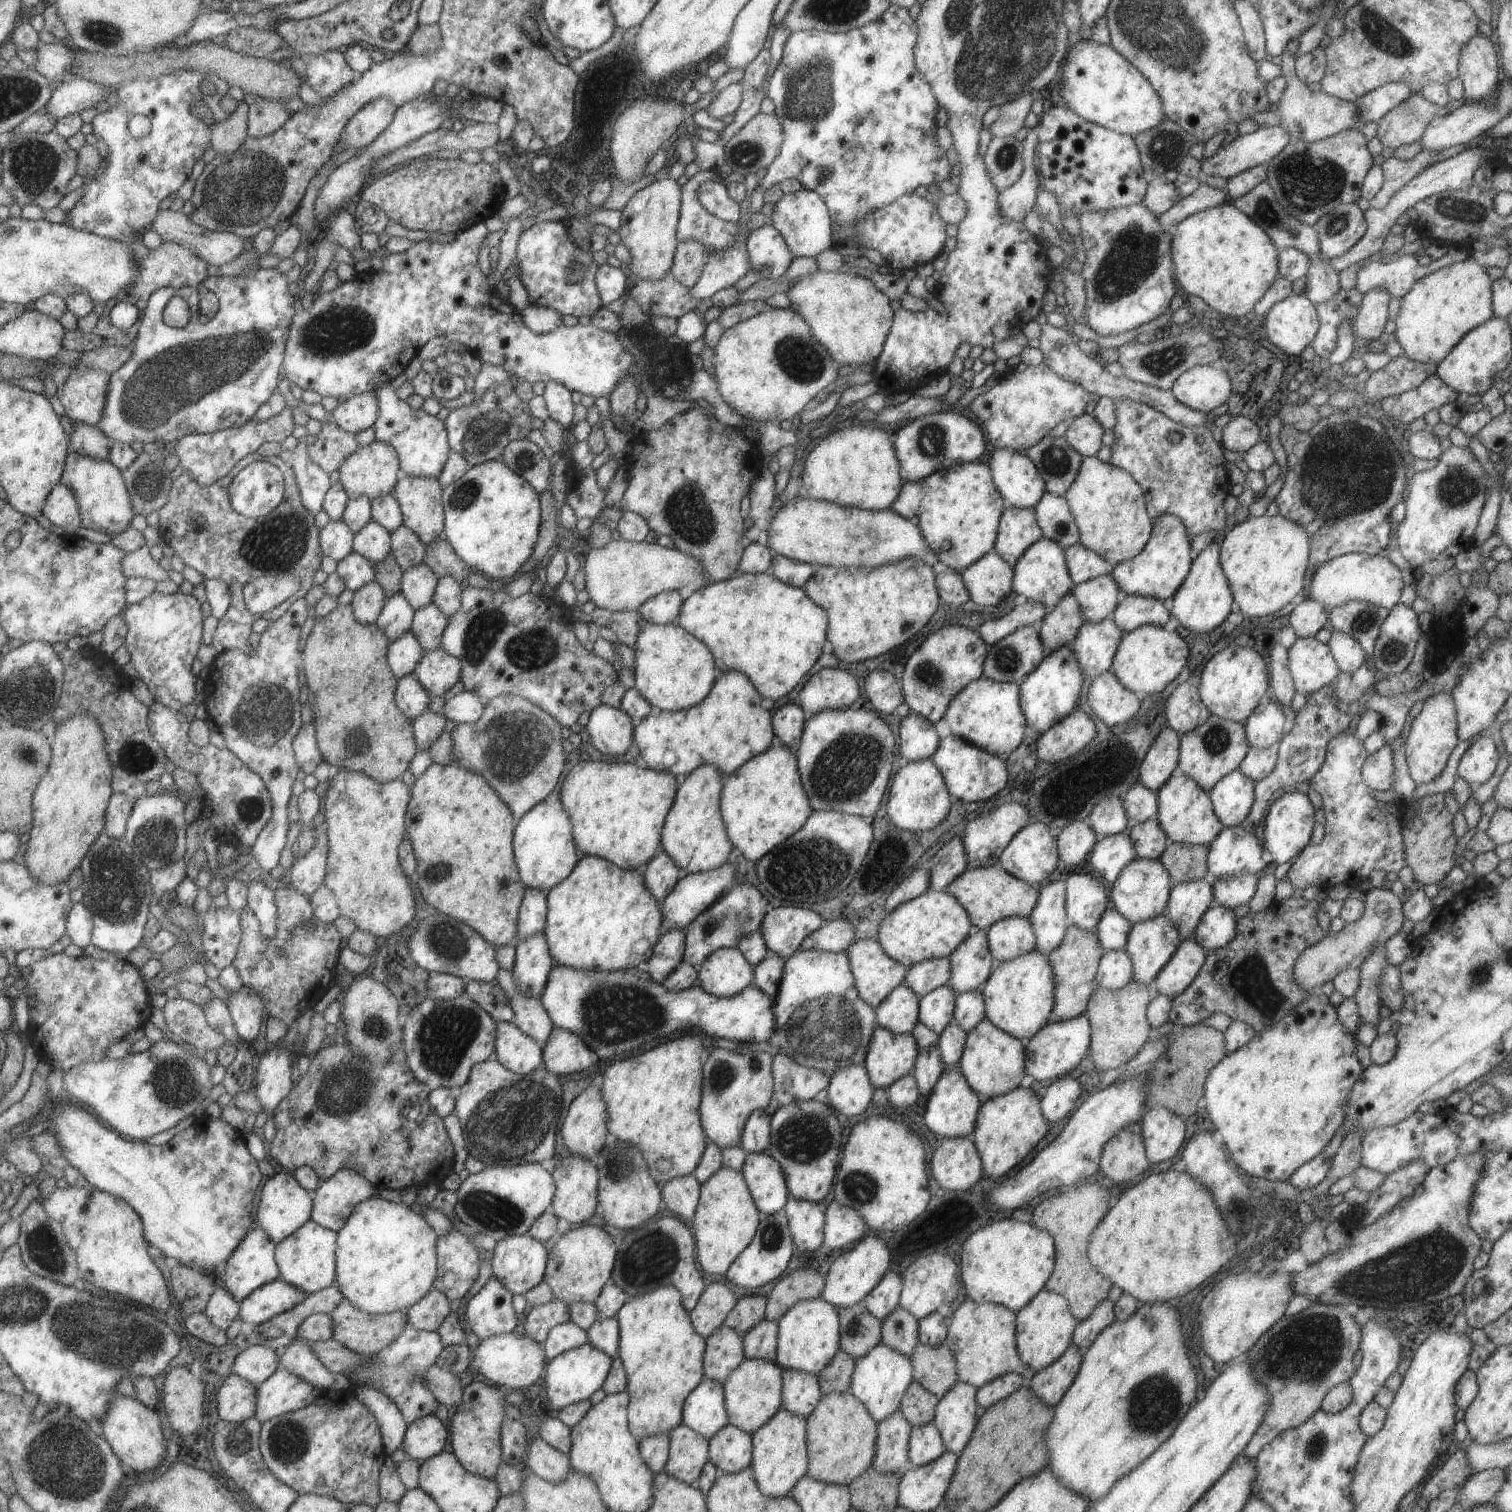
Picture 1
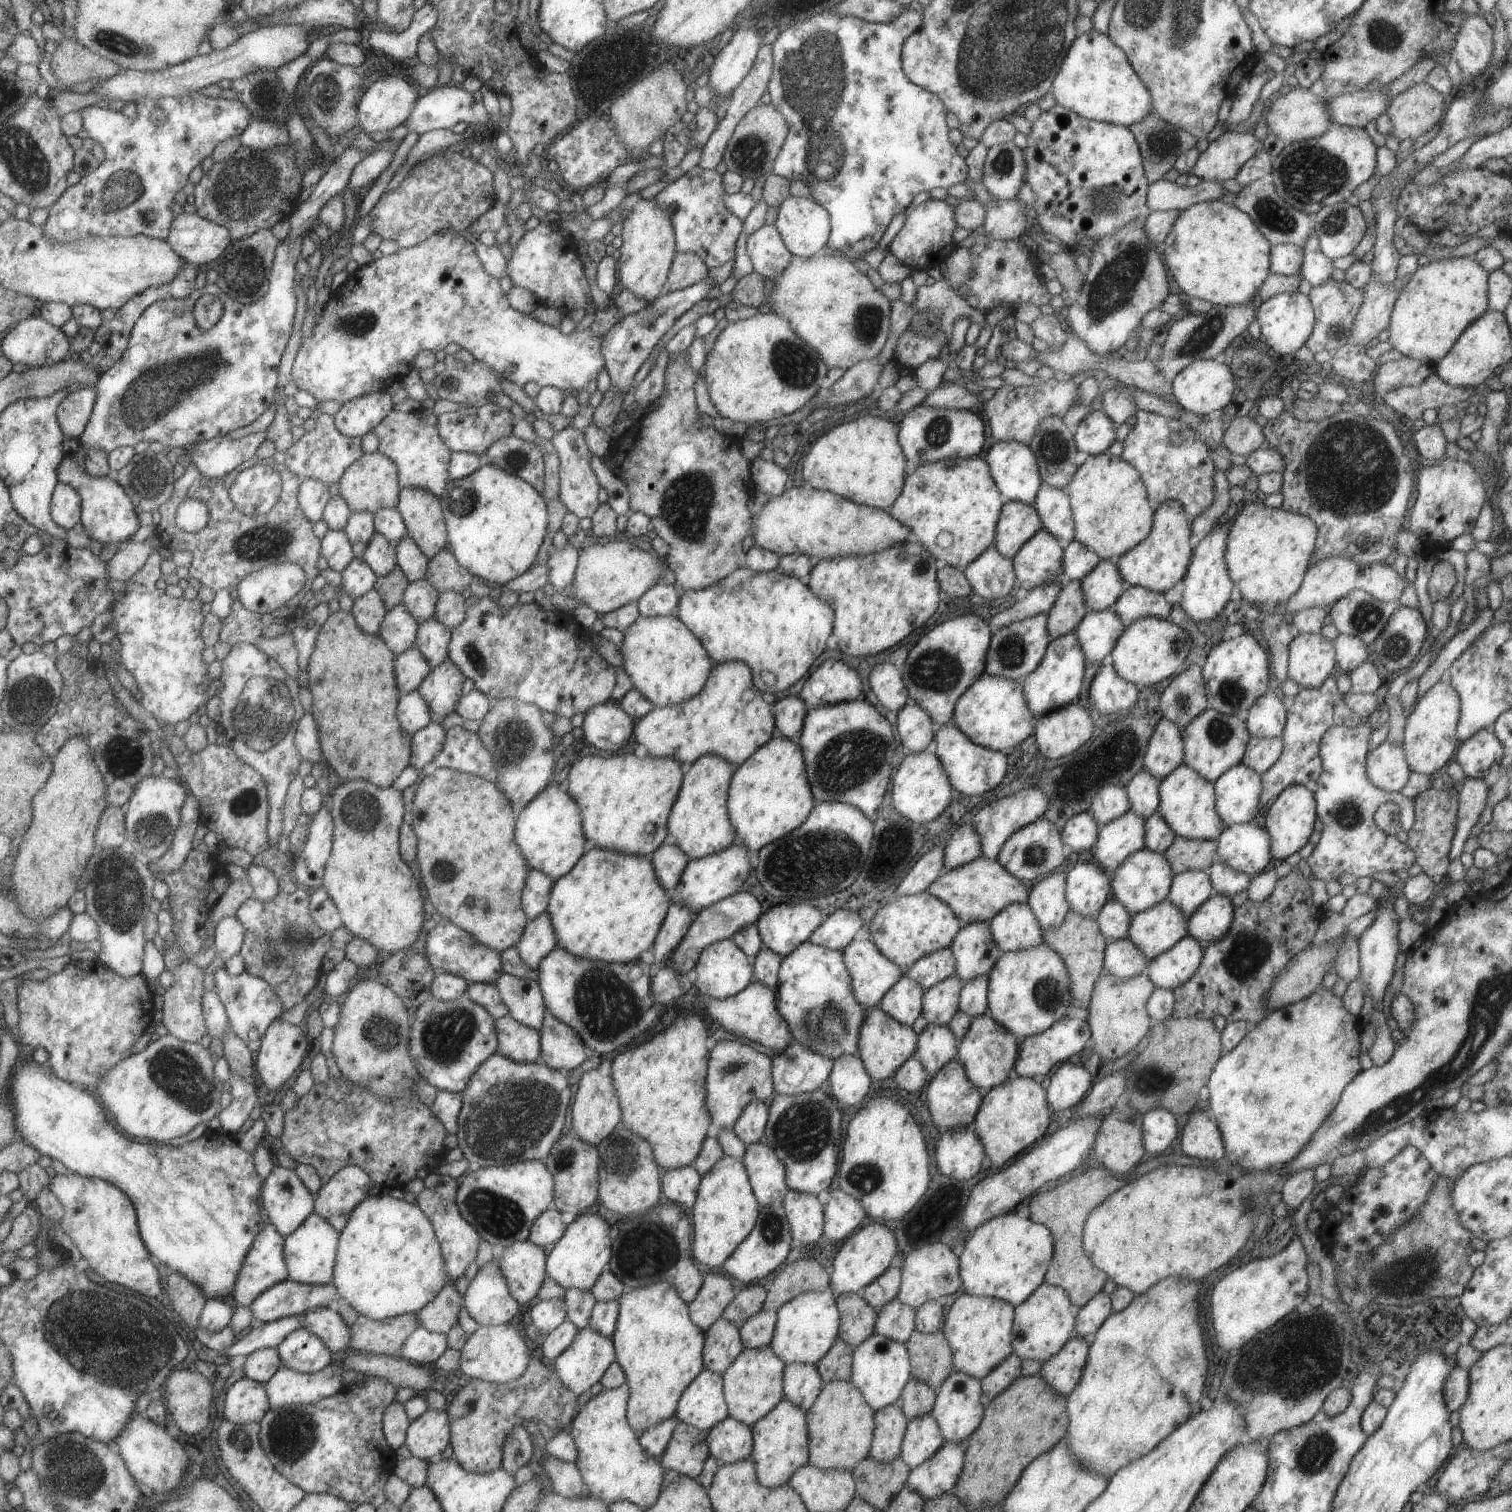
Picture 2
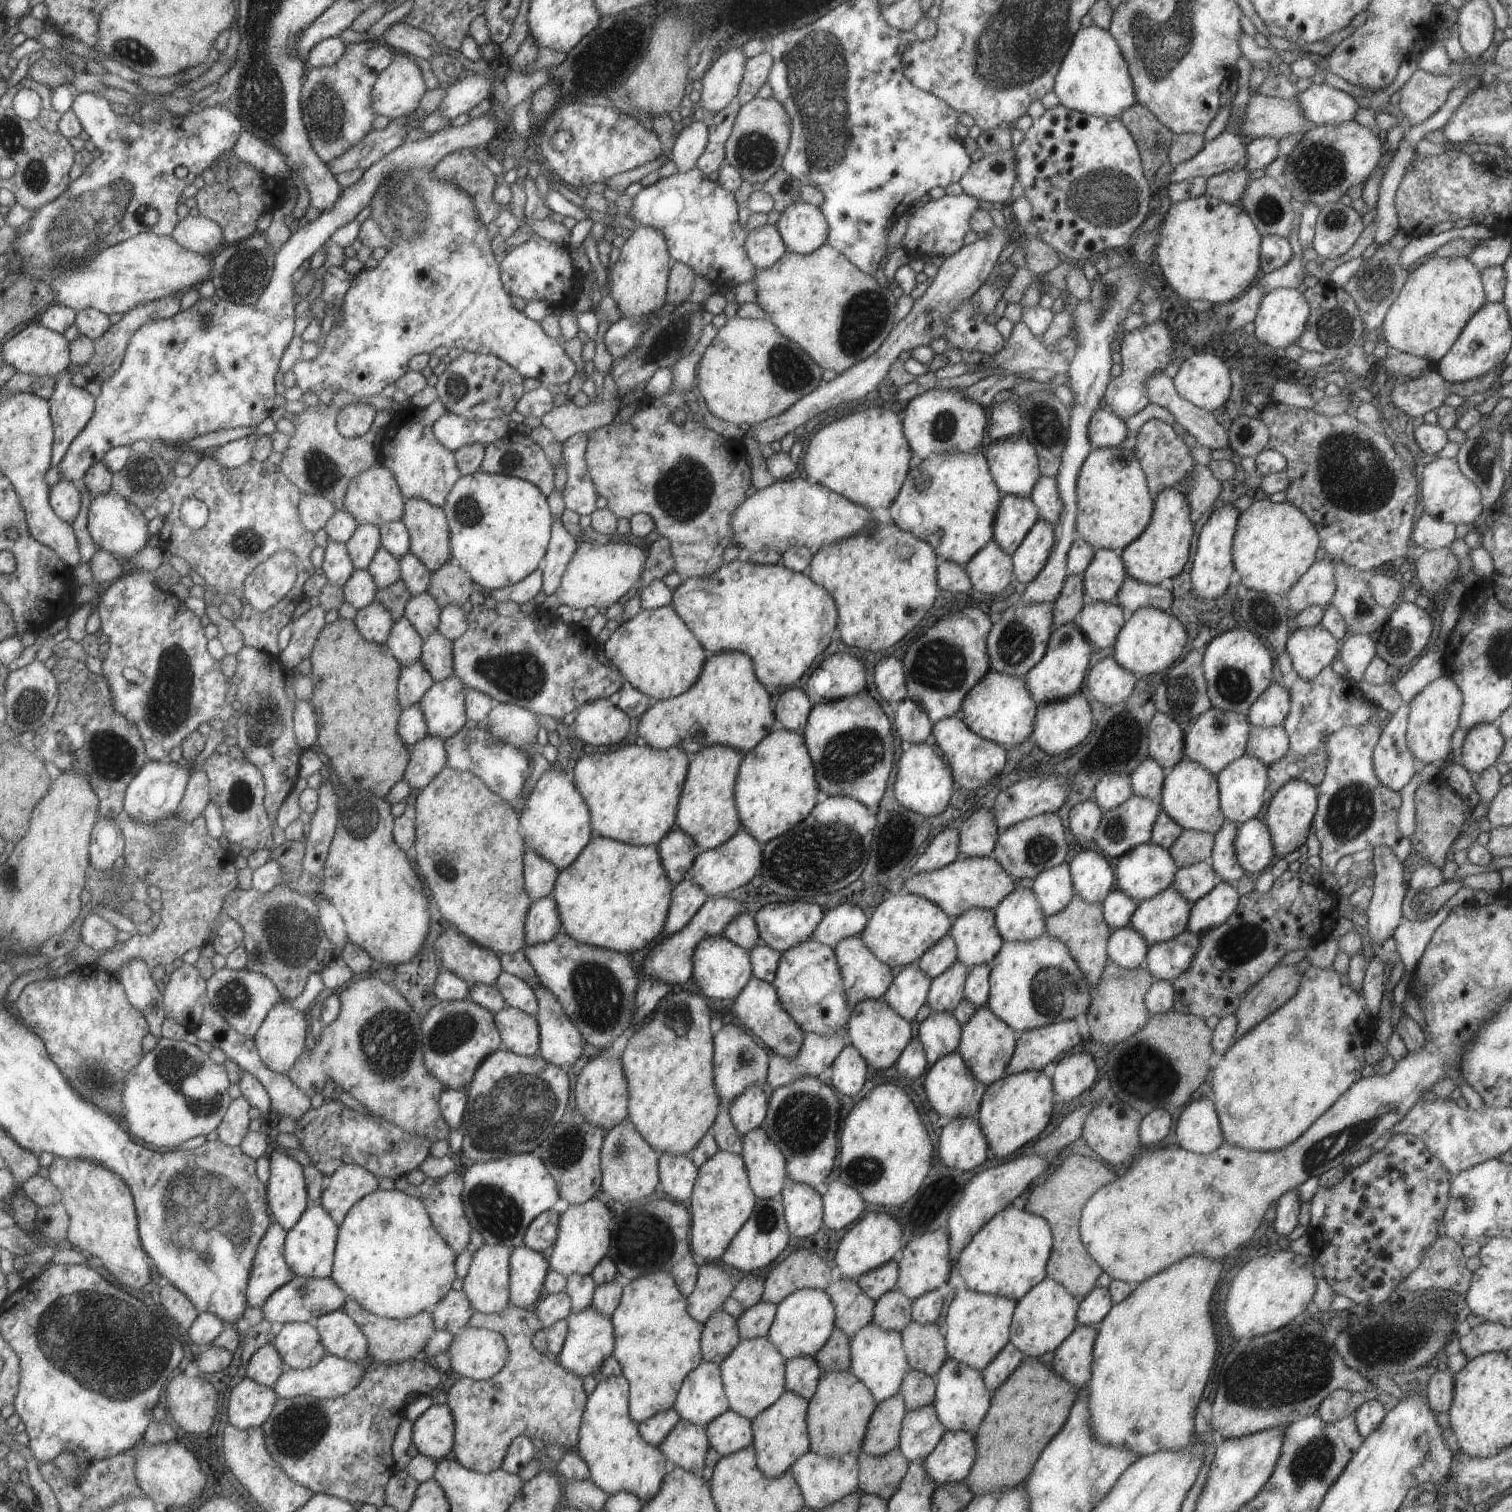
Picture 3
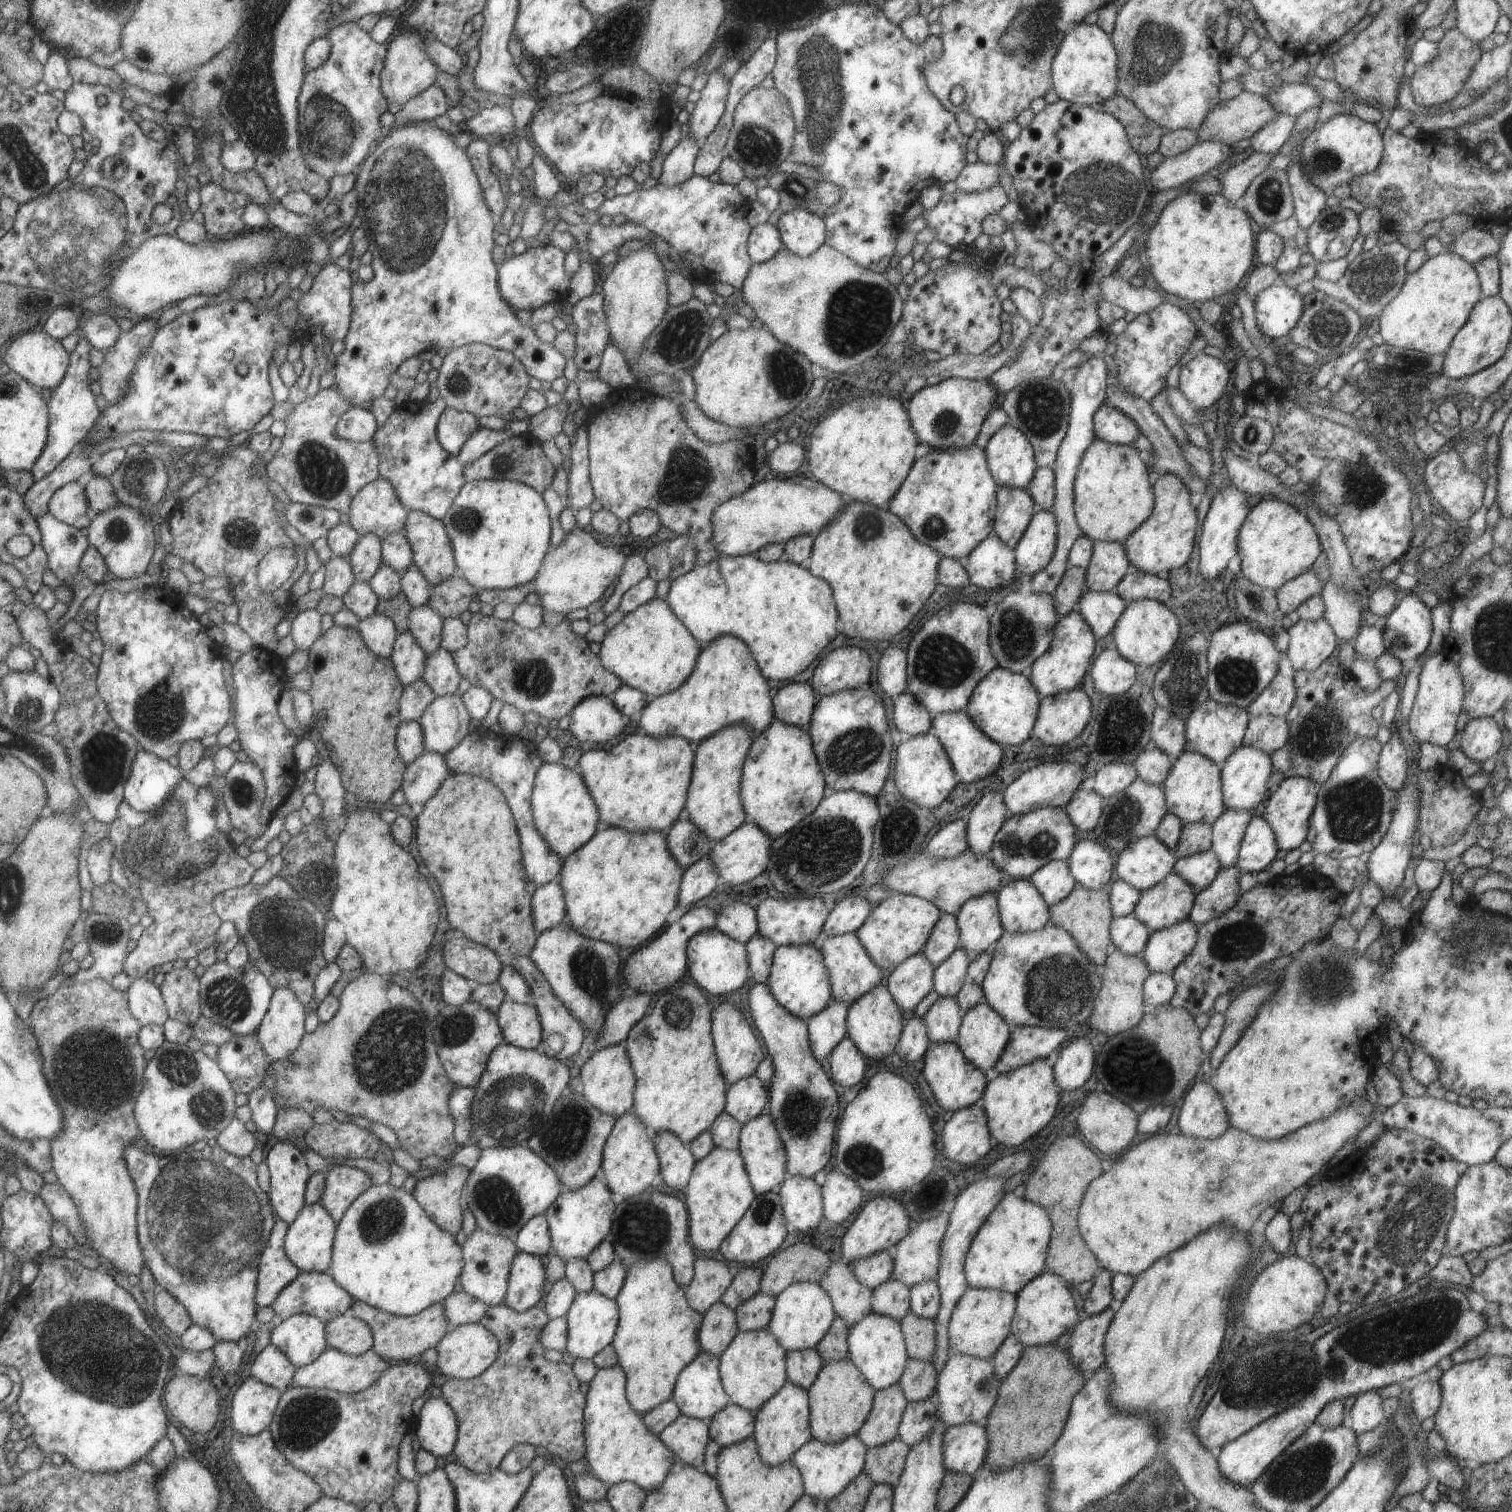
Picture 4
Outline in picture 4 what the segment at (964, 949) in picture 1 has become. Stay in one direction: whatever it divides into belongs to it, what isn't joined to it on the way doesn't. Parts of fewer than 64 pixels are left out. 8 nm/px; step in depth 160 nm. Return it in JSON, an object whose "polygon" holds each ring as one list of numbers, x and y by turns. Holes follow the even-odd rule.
{"polygon":[[985,891,976,897,968,898,955,915,960,932,960,946,966,952,990,952,991,946,1004,933,996,892]]}

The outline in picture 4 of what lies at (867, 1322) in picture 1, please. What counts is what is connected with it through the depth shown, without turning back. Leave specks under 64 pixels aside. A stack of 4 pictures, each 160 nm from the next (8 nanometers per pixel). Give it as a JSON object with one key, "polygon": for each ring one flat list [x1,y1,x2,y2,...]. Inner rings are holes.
{"polygon":[[844,1260,830,1263,818,1283,829,1295,835,1316,842,1318,847,1326,871,1312,872,1290,855,1278,852,1267]]}

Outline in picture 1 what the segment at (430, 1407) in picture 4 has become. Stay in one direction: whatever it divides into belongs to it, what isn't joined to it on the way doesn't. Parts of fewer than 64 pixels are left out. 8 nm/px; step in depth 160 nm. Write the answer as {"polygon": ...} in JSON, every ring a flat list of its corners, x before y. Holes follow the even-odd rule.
{"polygon":[[434,1414,415,1419,407,1425,402,1450,407,1458,422,1462,443,1450,447,1431,447,1425]]}

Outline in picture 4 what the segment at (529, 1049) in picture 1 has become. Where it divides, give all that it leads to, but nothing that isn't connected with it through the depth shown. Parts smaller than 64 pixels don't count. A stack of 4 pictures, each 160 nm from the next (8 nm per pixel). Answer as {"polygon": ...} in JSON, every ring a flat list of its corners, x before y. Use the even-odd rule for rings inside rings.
{"polygon":[[505,998,496,1013,496,1021,505,1043,535,1049,541,1042,542,1028,534,1006]]}

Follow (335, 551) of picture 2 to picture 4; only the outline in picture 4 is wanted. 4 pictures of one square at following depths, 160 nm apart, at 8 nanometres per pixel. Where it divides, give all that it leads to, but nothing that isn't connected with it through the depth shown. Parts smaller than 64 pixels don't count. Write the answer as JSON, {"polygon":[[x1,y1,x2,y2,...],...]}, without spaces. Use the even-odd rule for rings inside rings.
{"polygon":[[331,556,323,566,324,581,321,588,323,594,341,599,355,582,351,567,345,558,336,556]]}

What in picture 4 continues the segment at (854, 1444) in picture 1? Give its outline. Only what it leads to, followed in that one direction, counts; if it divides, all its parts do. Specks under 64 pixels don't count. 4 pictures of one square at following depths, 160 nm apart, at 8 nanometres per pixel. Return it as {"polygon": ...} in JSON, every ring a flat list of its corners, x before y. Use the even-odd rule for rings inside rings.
{"polygon":[[849,1360,825,1362,808,1388,808,1421,813,1439,836,1443,856,1434,872,1407,874,1390]]}

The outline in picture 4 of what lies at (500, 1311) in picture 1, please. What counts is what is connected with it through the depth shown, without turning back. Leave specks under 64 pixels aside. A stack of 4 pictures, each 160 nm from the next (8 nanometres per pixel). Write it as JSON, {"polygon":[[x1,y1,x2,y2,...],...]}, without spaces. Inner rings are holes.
{"polygon":[[476,1226,465,1237,461,1248,463,1266,459,1280,462,1290,469,1296,484,1302,488,1307,503,1304,510,1264,518,1251,516,1246,508,1238,489,1234]]}

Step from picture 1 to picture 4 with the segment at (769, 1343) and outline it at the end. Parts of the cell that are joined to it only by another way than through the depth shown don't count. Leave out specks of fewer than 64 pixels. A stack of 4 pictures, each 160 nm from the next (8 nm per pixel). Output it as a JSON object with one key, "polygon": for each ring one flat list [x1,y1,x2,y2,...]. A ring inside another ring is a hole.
{"polygon":[[759,1290,734,1308,738,1330,756,1331,767,1328,775,1299,775,1296]]}

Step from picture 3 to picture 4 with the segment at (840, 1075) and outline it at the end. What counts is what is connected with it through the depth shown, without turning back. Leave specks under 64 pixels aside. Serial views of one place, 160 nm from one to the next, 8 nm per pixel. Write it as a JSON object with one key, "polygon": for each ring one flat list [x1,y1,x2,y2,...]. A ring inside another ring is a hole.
{"polygon":[[845,1035,829,1053,829,1070,833,1082,841,1086,853,1086,863,1078,865,1064,862,1054,853,1041]]}

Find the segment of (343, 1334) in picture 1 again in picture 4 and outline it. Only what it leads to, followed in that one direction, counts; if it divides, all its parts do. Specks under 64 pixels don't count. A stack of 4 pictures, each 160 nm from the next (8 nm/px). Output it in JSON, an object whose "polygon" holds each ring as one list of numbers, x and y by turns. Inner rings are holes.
{"polygon":[[353,1300,352,1313,365,1322,372,1334,372,1350,386,1361,405,1362,414,1354,421,1354,427,1348,433,1348,450,1329,441,1303,433,1303,417,1314,404,1317,394,1315,361,1301]]}

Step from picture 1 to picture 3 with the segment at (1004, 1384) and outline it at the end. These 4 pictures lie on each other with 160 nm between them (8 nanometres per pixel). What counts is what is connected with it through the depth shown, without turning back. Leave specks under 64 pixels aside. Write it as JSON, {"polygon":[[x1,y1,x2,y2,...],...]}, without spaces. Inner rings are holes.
{"polygon":[[1008,1342,982,1370,985,1386,993,1392,1019,1366,1025,1356]]}

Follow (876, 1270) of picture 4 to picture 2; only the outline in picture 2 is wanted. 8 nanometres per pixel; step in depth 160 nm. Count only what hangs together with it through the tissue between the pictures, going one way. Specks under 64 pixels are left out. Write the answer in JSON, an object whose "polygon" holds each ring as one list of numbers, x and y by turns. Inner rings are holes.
{"polygon":[[886,1268,877,1278,869,1281,861,1289,861,1295,877,1311,883,1304,896,1298,900,1280,900,1268]]}

